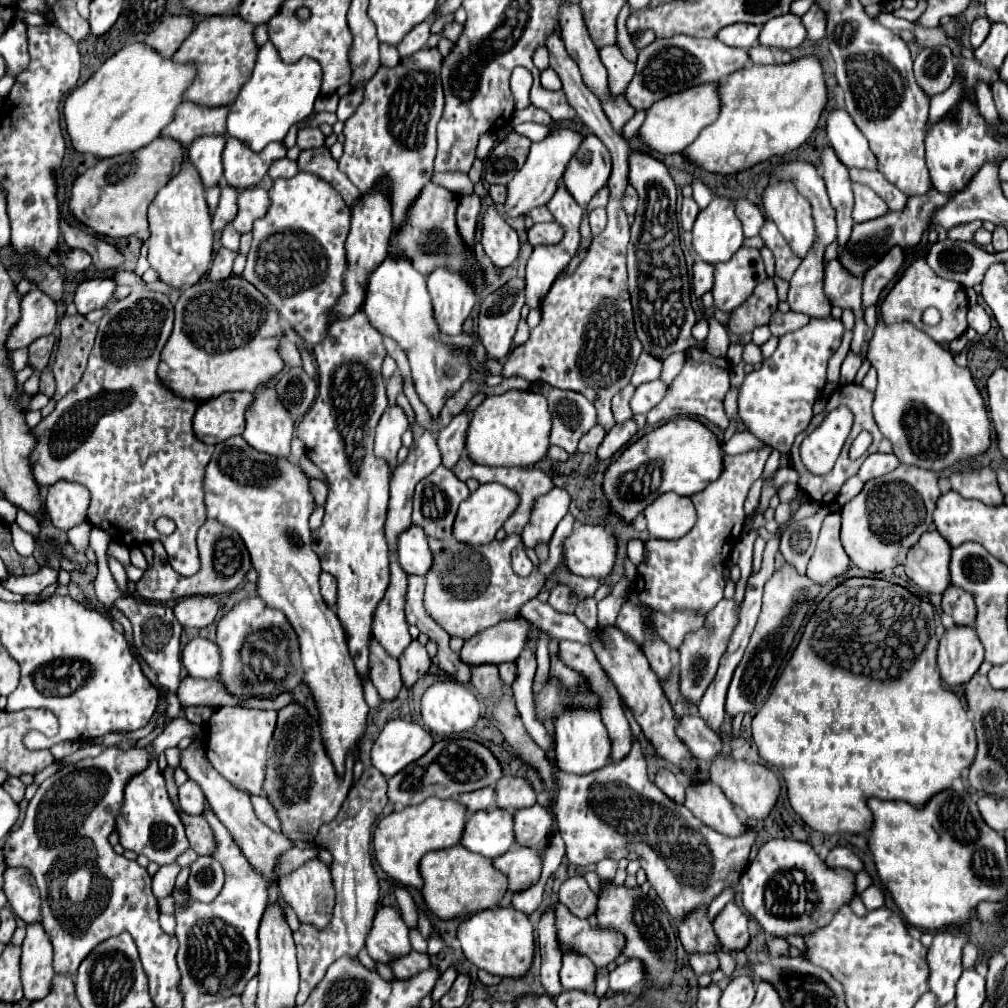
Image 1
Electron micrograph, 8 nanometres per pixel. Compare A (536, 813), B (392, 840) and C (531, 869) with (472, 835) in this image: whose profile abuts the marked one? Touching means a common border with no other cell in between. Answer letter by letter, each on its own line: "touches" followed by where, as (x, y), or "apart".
A: touches (514, 827)
B: touches (463, 829)
C: touches (504, 853)

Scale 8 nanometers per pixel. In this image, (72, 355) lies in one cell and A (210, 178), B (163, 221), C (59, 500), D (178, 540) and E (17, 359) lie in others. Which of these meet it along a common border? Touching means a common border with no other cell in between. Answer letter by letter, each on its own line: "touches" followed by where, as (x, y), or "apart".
A: apart
B: apart
C: apart
D: touches (85, 368)
E: apart

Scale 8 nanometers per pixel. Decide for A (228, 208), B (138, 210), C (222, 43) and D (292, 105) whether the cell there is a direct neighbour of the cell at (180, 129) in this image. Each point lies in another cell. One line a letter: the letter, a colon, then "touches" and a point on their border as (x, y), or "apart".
A: apart
B: touches (174, 139)
C: touches (205, 105)
D: touches (226, 120)

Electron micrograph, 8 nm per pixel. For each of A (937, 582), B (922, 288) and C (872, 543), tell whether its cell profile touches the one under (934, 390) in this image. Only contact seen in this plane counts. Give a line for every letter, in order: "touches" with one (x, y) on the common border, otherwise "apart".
A: apart
B: touches (915, 327)
C: touches (919, 467)

